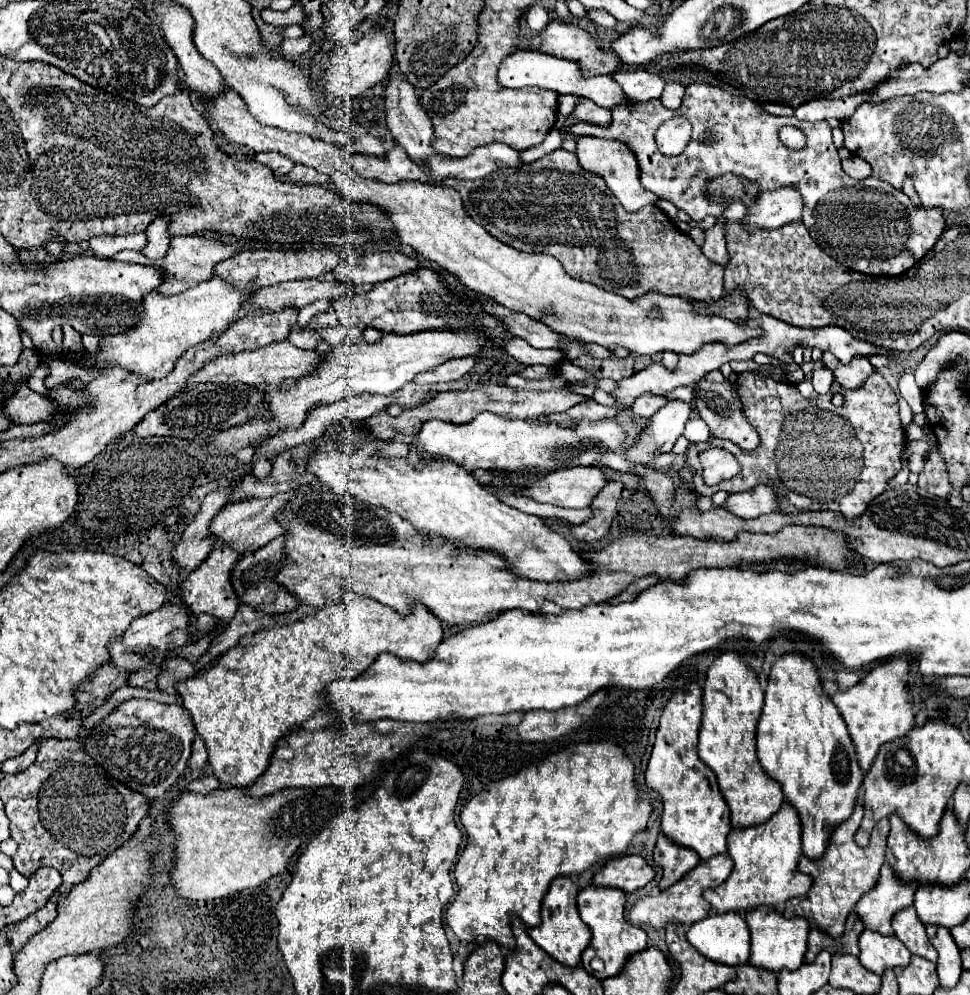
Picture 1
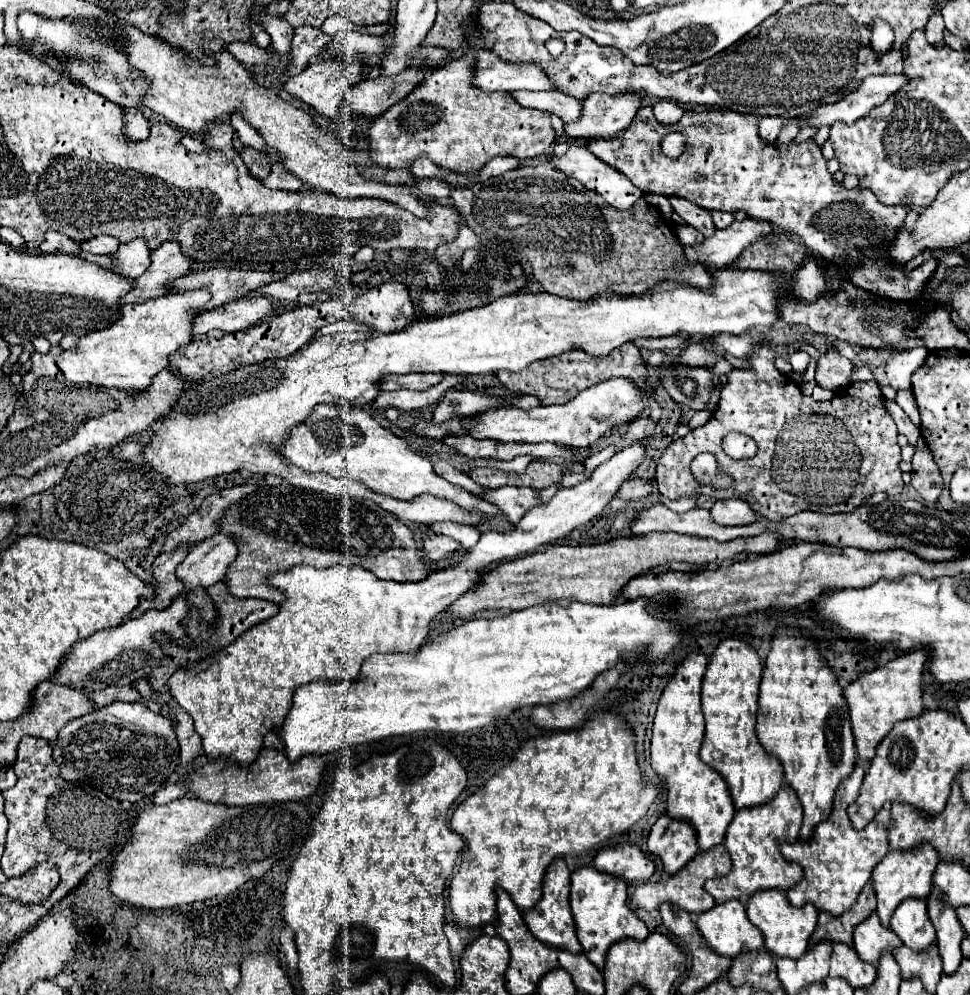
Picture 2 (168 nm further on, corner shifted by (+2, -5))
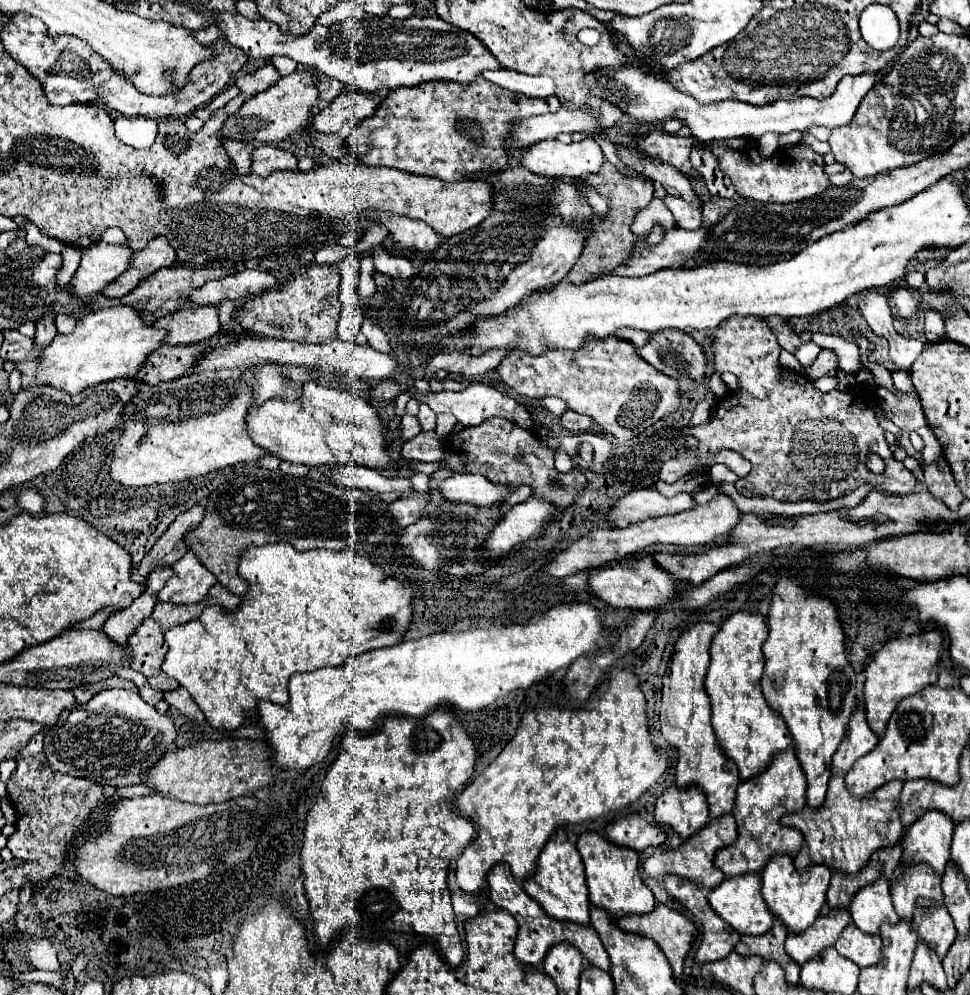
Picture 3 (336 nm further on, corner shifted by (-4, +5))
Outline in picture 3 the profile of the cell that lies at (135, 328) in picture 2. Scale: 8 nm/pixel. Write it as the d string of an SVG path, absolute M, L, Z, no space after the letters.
M114 306L80 318L70 334L54 336L46 348L34 346L24 362L16 362L16 370L22 372L22 390L44 384L76 396L82 390L102 382L132 378L144 364L146 356L162 342L164 330L144 324L140 314L130 306Z

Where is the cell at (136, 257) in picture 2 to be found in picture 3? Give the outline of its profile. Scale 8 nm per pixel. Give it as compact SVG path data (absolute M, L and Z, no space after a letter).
M96 242L82 250L80 266L70 280L72 294L78 298L98 294L106 284L116 280L128 268L130 256L130 246L110 246L106 242Z

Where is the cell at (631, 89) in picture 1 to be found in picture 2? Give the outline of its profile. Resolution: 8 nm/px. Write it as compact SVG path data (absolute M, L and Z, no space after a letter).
M590 94L584 100L582 118L576 124L564 124L564 134L568 138L612 138L618 132L626 130L638 108L642 106L642 98L634 98L634 94Z

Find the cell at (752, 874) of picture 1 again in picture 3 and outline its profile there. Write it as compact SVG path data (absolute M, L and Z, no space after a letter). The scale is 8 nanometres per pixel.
M794 746L772 756L768 768L754 778L748 778L738 784L734 818L738 824L738 838L734 844L724 846L716 852L716 868L720 868L726 876L738 876L746 872L758 872L766 866L772 854L788 852L794 854L802 844L802 832L798 828L782 826L780 816L786 812L798 812L806 804L806 776L796 758Z

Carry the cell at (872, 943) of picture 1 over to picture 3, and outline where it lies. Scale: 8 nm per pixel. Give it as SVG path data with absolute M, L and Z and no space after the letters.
M878 880L876 884L872 884L872 888L860 888L860 892L856 892L856 900L852 900L850 914L852 922L868 934L878 934L884 922L900 922L892 906L888 880Z

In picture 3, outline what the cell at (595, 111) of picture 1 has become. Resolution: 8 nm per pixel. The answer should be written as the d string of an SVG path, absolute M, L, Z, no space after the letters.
M500 68L500 70L484 72L484 78L506 90L522 92L522 94L534 96L534 98L546 98L546 96L554 94L554 80L546 78L546 76L528 76L528 74Z

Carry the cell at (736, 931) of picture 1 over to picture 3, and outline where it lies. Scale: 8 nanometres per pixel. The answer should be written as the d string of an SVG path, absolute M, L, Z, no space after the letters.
M760 874L726 878L720 886L712 888L712 892L708 894L708 902L714 912L740 934L760 936L772 928L772 912L768 912L768 906L764 904L764 900L760 900Z

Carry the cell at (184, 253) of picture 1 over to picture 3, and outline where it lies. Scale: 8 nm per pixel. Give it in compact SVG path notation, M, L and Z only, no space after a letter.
M154 238L146 244L144 250L132 252L130 266L124 274L120 274L112 284L102 288L102 294L108 298L122 298L132 292L140 280L148 278L160 268L170 268L176 262L176 252L168 246L164 238Z

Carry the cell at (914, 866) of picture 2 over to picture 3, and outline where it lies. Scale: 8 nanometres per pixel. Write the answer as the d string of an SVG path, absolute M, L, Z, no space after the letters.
M926 812L912 824L904 834L904 864L926 862L934 868L936 874L944 872L946 862L950 860L950 844L954 834L952 820L944 812Z

